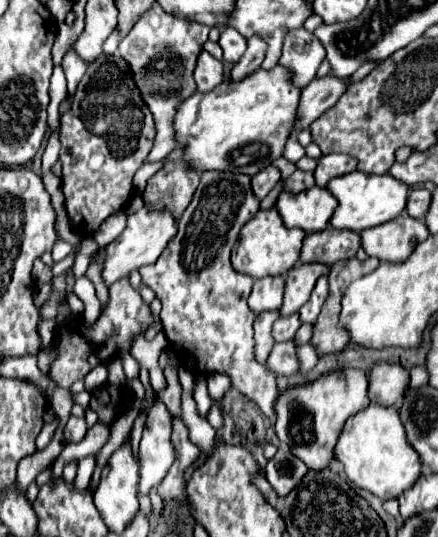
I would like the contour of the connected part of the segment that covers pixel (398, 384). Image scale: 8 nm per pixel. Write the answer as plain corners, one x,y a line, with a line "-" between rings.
375,364
369,372
369,398
381,406
403,400
409,388
409,372
399,364

